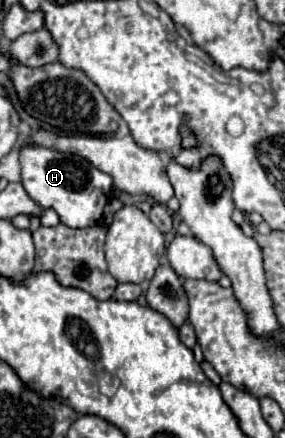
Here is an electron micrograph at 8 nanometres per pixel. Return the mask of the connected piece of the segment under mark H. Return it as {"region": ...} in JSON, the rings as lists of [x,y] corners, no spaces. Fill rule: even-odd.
{"region":[[[26,144],[20,148],[22,186],[42,208],[54,208],[60,220],[70,228],[86,228],[102,218],[102,208],[108,204],[112,178],[100,172],[88,160],[76,154],[64,154],[40,144]]]}

